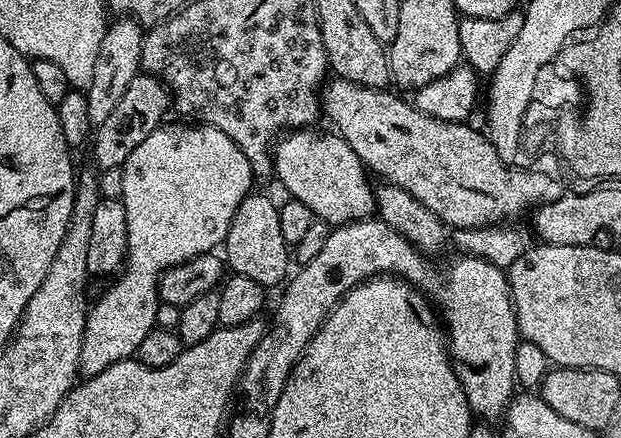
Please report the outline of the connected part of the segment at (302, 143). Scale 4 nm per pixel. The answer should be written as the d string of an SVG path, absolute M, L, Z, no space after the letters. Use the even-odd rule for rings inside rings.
M293 131L278 140L273 151L274 176L279 176L280 183L294 200L305 203L318 220L332 227L370 218L376 212L375 189L363 160L334 132L328 131L324 137L309 134Z

